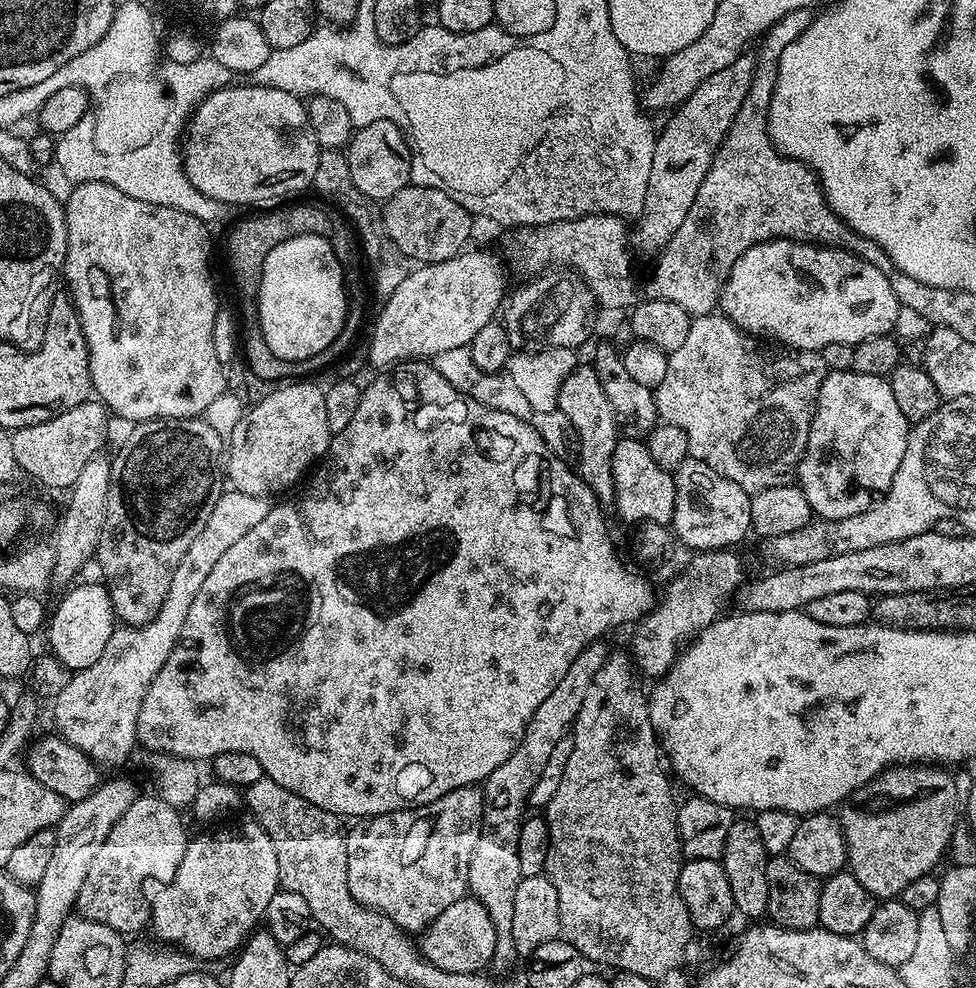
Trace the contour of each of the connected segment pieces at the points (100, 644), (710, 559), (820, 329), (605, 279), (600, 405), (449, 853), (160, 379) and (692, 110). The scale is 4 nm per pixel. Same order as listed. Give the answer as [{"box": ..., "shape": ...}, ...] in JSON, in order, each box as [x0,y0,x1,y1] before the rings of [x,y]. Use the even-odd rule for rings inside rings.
[{"box":[46,583,118,672],"shape":[[[103,583],[74,587],[67,589],[69,592],[57,602],[53,612],[51,609],[46,632],[48,630],[51,655],[58,657],[72,672],[81,672],[86,666],[94,666],[94,662],[98,662],[106,642],[110,642],[110,634],[118,627],[118,614],[112,609],[110,594]]]},{"box":[630,550,746,678],"shape":[[[732,550],[696,552],[693,560],[669,582],[664,597],[661,600],[659,597],[652,611],[635,625],[636,637],[630,655],[643,675],[645,672],[651,678],[665,676],[685,645],[729,611],[729,600],[746,582],[744,564],[734,553]]]},{"box":[719,238,900,352],"shape":[[[781,238],[764,240],[740,255],[738,262],[734,262],[728,281],[724,283],[719,307],[723,315],[733,320],[744,332],[767,338],[781,346],[815,352],[830,346],[830,342],[855,345],[871,336],[889,335],[898,318],[900,303],[894,290],[890,290],[886,274],[853,252]]]},{"box":[502,216,636,309],"shape":[[[579,216],[576,220],[556,220],[552,224],[516,226],[504,240],[502,256],[507,267],[521,272],[524,278],[553,266],[574,270],[588,283],[601,309],[627,309],[633,303],[636,284],[632,281],[632,252],[628,249],[630,228],[628,232],[624,224],[627,223],[618,216]]]},{"box":[558,366,618,505],"shape":[[[577,366],[572,369],[566,382],[562,382],[558,412],[572,423],[573,430],[580,435],[580,460],[584,465],[578,468],[578,475],[592,487],[592,493],[601,505],[611,505],[614,500],[612,455],[618,439],[618,425],[610,398],[606,398],[606,390],[602,388],[595,367]]]},{"box":[346,787,484,934],"shape":[[[479,787],[455,788],[442,798],[417,808],[404,808],[401,812],[387,812],[381,816],[361,819],[347,829],[346,882],[350,894],[364,908],[373,908],[389,916],[396,925],[408,934],[419,934],[454,902],[468,892],[468,863],[474,846],[478,846],[484,794]]]},{"box":[62,180,226,422],"shape":[[[87,180],[84,184],[75,185],[71,190],[73,192],[69,194],[68,200],[65,199],[63,201],[64,218],[66,220],[66,258],[64,259],[64,267],[62,269],[62,280],[64,276],[65,282],[68,283],[67,295],[70,297],[72,305],[76,308],[76,313],[82,326],[82,334],[86,338],[93,393],[95,393],[100,403],[108,409],[113,417],[121,416],[124,420],[132,420],[131,422],[139,422],[141,420],[187,420],[189,418],[203,417],[206,406],[210,406],[210,402],[214,402],[214,398],[218,398],[218,394],[222,394],[226,390],[224,372],[220,369],[220,356],[216,353],[216,284],[212,281],[212,240],[208,237],[208,232],[210,232],[209,225],[203,224],[201,220],[186,214],[182,210],[174,210],[170,206],[158,206],[150,202],[142,202],[138,198],[130,198],[130,194],[122,194],[122,190],[118,190],[101,180]]]},{"box":[634,54,756,253],"shape":[[[745,54],[734,58],[734,62],[718,70],[718,74],[710,74],[710,78],[703,80],[694,94],[690,94],[690,98],[686,98],[667,117],[669,120],[665,122],[664,129],[659,129],[646,202],[638,217],[640,229],[634,232],[635,239],[636,236],[640,239],[642,251],[659,253],[668,247],[682,226],[690,206],[694,206],[694,198],[698,198],[698,190],[702,190],[702,182],[706,182],[706,174],[723,146],[734,118],[738,118],[738,112],[746,102],[746,94],[750,94],[756,62],[755,55]]]}]

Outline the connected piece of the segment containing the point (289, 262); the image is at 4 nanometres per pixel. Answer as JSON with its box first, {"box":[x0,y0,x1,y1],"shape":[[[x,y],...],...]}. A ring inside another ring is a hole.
{"box":[256,234,349,360],"shape":[[[302,234],[286,238],[286,242],[278,242],[278,246],[274,246],[270,254],[266,254],[266,262],[262,262],[260,267],[256,314],[266,343],[278,358],[298,360],[323,352],[343,330],[348,307],[349,295],[346,291],[344,268],[339,264],[327,235]]]}

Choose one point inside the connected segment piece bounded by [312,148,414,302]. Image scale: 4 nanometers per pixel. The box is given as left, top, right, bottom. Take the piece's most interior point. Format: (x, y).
(331, 181)

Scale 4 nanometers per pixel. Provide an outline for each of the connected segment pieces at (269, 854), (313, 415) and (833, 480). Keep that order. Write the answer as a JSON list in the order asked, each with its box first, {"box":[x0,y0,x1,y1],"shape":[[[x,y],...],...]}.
[{"box":[150,823,274,961],"shape":[[[247,823],[233,832],[216,832],[213,836],[193,835],[189,839],[174,878],[169,884],[163,885],[157,891],[160,893],[156,897],[153,895],[150,900],[150,929],[161,940],[161,945],[175,946],[197,961],[220,960],[223,956],[231,957],[252,935],[259,925],[256,923],[259,920],[261,923],[260,860],[274,861],[274,844],[259,824]]]},{"box":[226,382,334,497],"shape":[[[284,382],[273,387],[276,389],[253,408],[251,405],[234,426],[234,434],[226,440],[226,480],[235,491],[266,497],[284,492],[327,453],[334,434],[326,426],[324,388],[308,383],[312,382]]]},{"box":[798,370,910,522],"shape":[[[851,370],[829,371],[818,394],[810,438],[798,469],[798,483],[810,501],[813,513],[820,520],[835,522],[842,518],[854,518],[854,514],[862,514],[871,508],[878,494],[887,492],[894,482],[894,474],[898,474],[898,466],[902,466],[909,431],[910,422],[898,407],[894,390],[890,390],[885,377]]]}]

